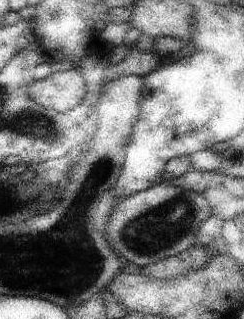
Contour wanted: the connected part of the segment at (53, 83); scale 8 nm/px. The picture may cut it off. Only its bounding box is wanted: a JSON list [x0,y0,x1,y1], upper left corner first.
[27,68,87,113]

